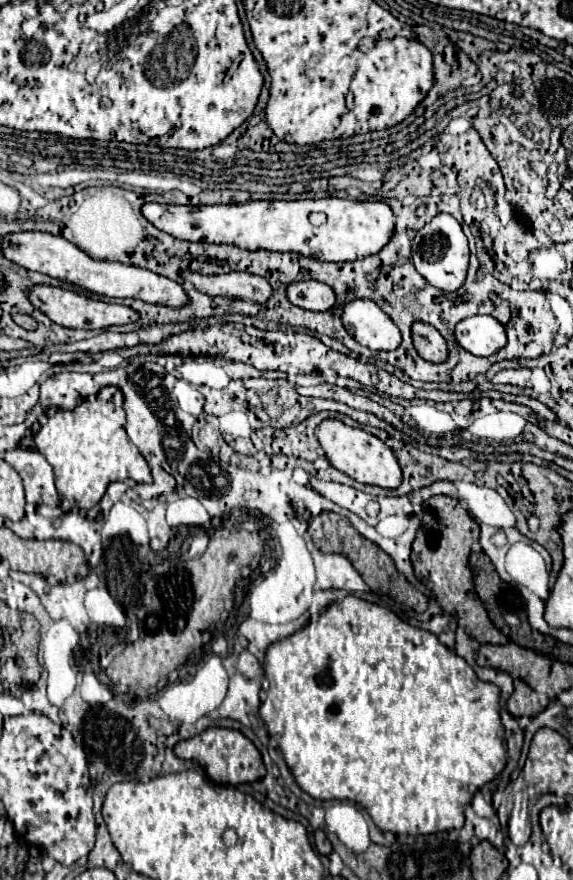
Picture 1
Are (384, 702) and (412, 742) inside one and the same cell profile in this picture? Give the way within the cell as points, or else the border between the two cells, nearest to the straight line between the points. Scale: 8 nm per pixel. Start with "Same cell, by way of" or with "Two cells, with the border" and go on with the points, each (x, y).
Same cell, by way of (388, 710), (408, 721)

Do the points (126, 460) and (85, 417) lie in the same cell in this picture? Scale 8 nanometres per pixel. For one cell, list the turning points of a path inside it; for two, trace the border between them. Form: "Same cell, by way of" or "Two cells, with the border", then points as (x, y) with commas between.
Same cell, by way of (126, 456), (102, 447)

